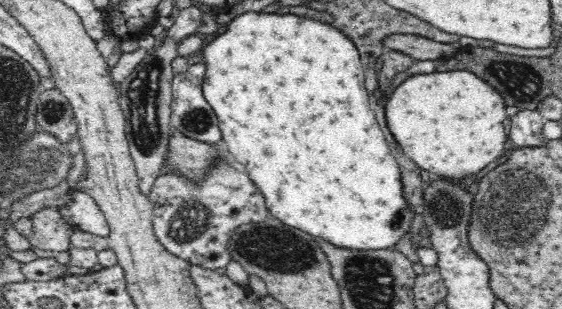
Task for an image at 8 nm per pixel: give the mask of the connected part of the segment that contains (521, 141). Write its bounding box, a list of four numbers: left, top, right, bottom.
[507,109,546,147]

